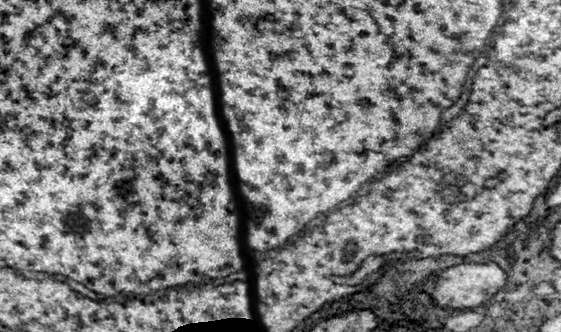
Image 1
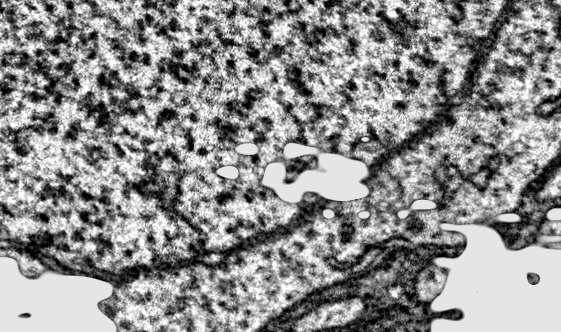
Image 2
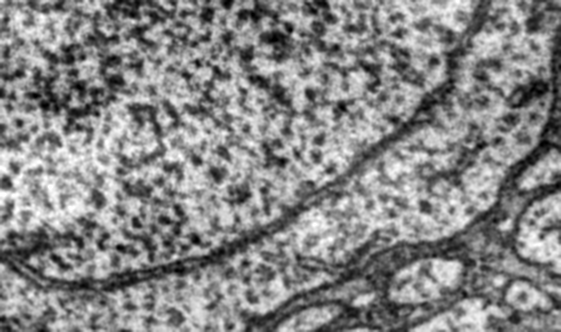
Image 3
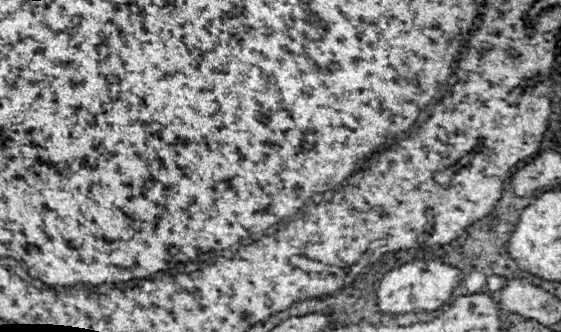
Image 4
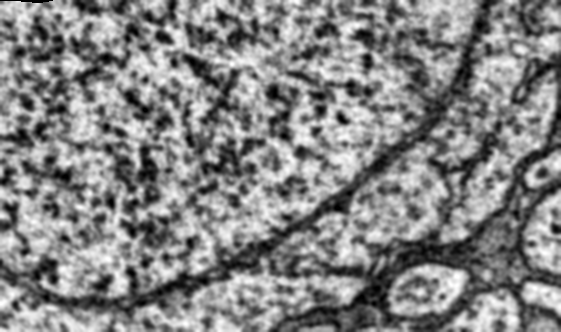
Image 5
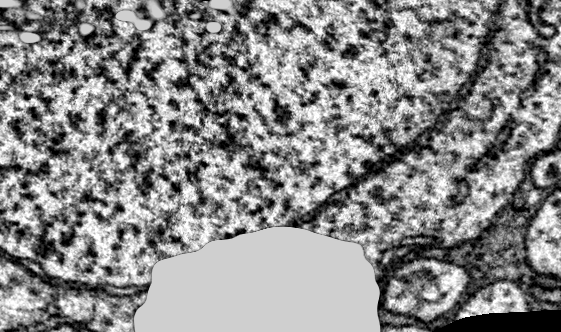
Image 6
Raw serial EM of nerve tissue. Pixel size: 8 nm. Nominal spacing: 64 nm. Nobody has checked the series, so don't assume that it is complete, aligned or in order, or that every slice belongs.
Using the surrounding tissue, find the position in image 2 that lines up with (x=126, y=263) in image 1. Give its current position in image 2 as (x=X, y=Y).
(x=98, y=236)

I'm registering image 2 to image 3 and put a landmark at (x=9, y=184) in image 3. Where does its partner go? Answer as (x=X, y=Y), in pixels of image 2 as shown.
(x=28, y=178)

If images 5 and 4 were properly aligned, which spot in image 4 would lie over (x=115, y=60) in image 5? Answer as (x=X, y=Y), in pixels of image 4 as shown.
(x=107, y=50)

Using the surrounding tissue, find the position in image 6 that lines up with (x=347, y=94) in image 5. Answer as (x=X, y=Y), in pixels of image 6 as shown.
(x=360, y=85)

